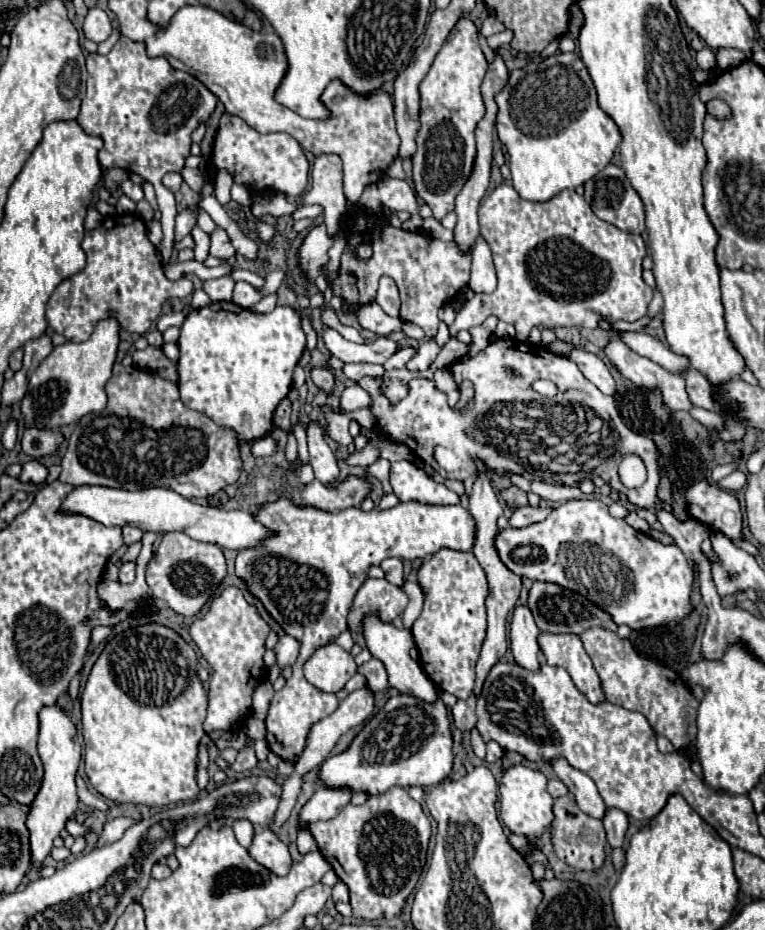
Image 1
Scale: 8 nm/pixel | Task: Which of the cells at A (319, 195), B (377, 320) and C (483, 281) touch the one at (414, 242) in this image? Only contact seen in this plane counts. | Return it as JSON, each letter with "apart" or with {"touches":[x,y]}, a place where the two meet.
{"A":{"touches":[343,221]},"B":{"touches":[363,304]},"C":{"touches":[470,265]}}

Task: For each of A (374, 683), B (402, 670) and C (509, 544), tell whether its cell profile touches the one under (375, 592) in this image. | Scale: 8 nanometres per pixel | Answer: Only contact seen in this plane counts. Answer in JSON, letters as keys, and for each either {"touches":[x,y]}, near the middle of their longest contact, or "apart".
{"A":"apart","B":{"touches":[376,616]},"C":"apart"}

